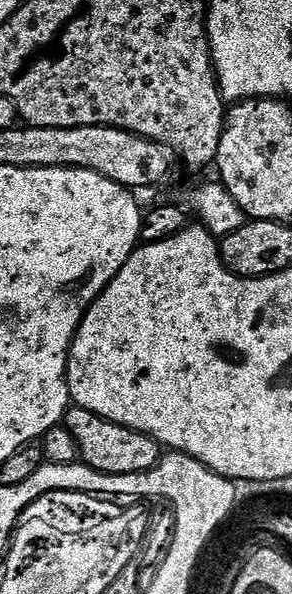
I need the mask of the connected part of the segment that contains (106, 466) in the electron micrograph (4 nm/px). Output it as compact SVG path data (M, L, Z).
M68 407L62 427L73 434L73 442L79 447L79 460L101 474L141 474L154 468L161 459L161 446L149 434L129 430L84 408Z

